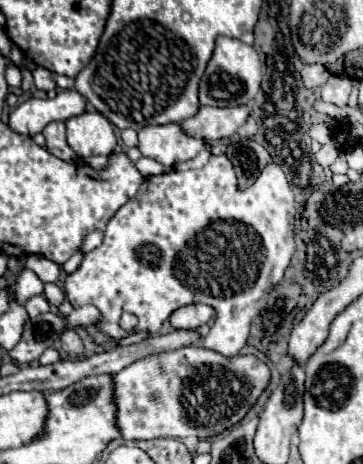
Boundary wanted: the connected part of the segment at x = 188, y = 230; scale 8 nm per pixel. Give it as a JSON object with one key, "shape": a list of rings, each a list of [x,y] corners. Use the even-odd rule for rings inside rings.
{"shape":[[[211,155],[207,165],[201,169],[145,177],[143,187],[137,191],[137,195],[129,199],[107,223],[103,243],[97,249],[89,251],[79,269],[67,277],[65,293],[73,307],[83,307],[87,303],[95,305],[103,313],[103,321],[97,327],[115,339],[127,337],[127,331],[121,331],[119,327],[121,313],[133,313],[139,319],[135,327],[137,331],[157,333],[175,309],[187,303],[205,303],[215,309],[217,324],[210,329],[209,336],[202,339],[201,345],[219,351],[221,355],[233,357],[247,341],[251,319],[259,315],[269,299],[269,293],[283,279],[293,251],[295,201],[283,169],[271,163],[261,171],[257,181],[249,189],[239,189],[233,165],[227,155]],[[223,275],[225,287],[219,283],[219,277]]]}

